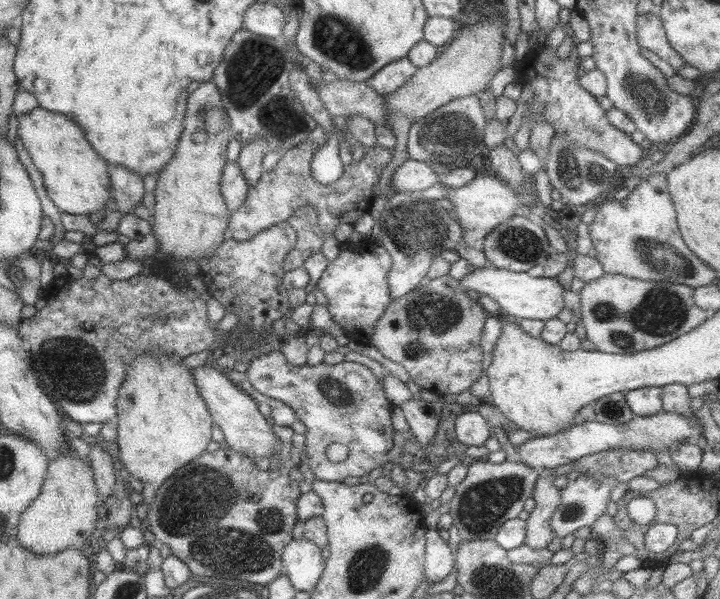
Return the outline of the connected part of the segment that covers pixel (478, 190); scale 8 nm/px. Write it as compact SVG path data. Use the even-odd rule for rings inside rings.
M490 172L478 173L472 181L464 186L458 188L444 186L444 188L446 189L444 198L448 198L452 202L452 214L463 230L463 237L460 241L464 246L473 247L478 240L482 240L493 228L523 211L523 205L519 196L516 195L516 191Z

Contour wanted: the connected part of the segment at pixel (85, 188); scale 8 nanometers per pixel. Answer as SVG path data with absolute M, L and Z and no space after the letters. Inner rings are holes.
M40 107L28 113L18 118L20 124L17 134L20 134L24 148L42 174L48 198L61 213L89 216L95 212L103 212L112 198L109 164L94 152L81 127L65 115Z

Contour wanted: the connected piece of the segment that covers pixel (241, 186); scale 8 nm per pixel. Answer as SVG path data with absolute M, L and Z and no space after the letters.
M227 162L223 168L222 178L220 179L220 192L224 198L224 204L228 208L228 214L238 210L244 204L247 197L249 186L238 168L236 162Z

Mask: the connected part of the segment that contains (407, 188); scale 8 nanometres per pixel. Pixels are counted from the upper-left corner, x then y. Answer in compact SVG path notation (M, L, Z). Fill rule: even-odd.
M406 159L392 174L390 186L391 192L407 193L426 190L436 182L439 182L439 174L430 164Z

